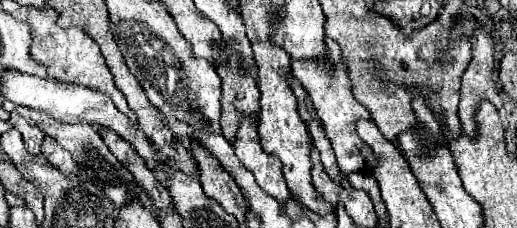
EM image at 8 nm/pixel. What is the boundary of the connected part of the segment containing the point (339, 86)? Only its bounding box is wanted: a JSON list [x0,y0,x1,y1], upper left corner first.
[292,38,374,174]

